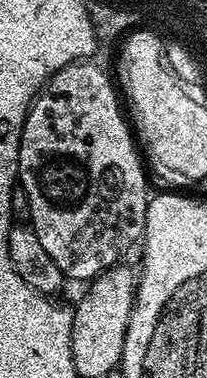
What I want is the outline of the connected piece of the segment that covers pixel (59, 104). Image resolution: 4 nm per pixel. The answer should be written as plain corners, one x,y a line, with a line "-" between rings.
79,59
72,65
66,65
62,69
57,69
46,82
41,93
34,98
30,104
30,110
26,112
24,127
22,128
22,138
18,144
18,180
17,184
26,193
28,207
30,208
29,224
33,225
36,235
40,235
40,243
44,251
48,251
52,263
60,267
63,278
81,283
89,283
103,273
105,269
111,269
113,265
119,264
122,257
130,248
137,246
141,242
146,232
146,212
148,203
152,196
152,189
146,186
146,177
148,178
148,169
144,164
143,154
140,152
139,142
132,132
131,122
124,112
123,102
120,100
119,90
115,82
98,65
90,65
89,60

